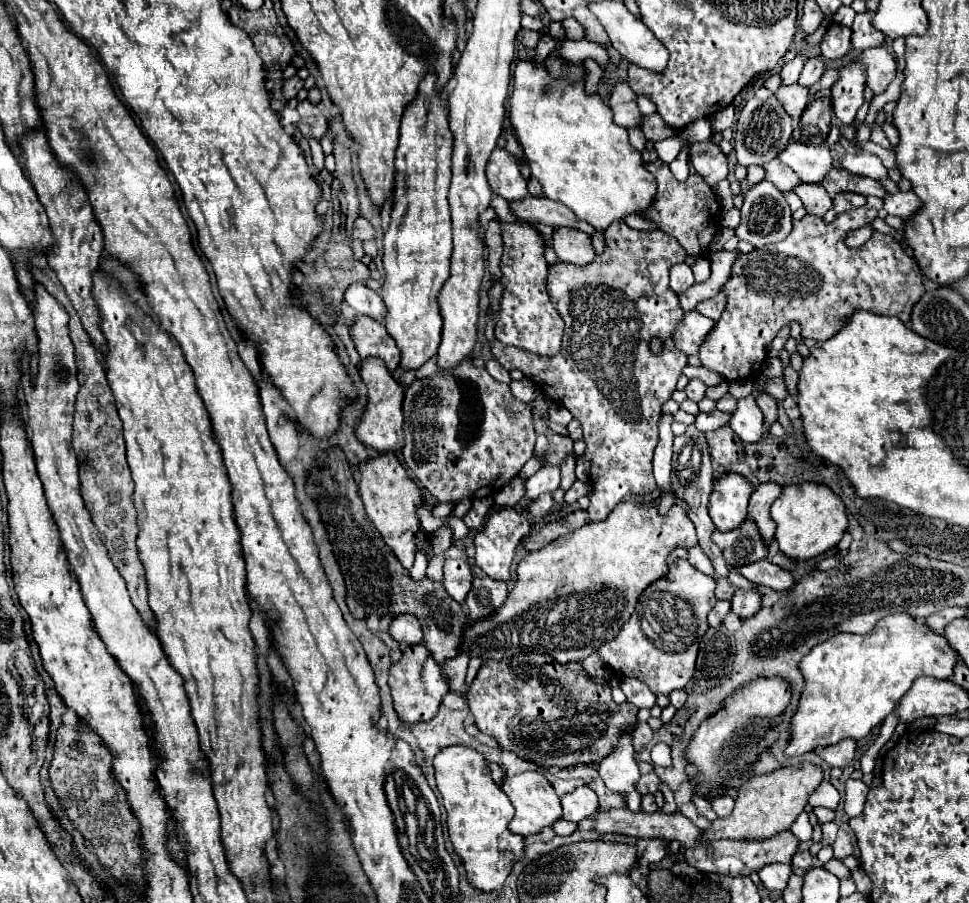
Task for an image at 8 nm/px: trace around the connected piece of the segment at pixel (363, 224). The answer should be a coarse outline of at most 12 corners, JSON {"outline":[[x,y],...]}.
{"outline":[[358,218],[352,238],[374,240],[376,228],[366,218]]}

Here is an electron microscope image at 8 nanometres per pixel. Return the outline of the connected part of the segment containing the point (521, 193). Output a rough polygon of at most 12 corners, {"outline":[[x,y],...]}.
{"outline":[[496,148],[486,176],[492,192],[508,202],[528,196],[516,158]]}

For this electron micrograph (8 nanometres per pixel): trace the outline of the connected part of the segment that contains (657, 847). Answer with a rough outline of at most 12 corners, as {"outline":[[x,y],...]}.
{"outline":[[660,838],[650,840],[642,852],[640,872],[648,864],[666,858],[666,844]]}

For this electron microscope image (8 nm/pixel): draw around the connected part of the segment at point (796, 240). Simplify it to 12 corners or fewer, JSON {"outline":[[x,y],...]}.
{"outline":[[878,210],[806,214],[740,254],[698,356],[728,382],[782,326],[818,342],[856,310],[908,324],[924,294]]}

